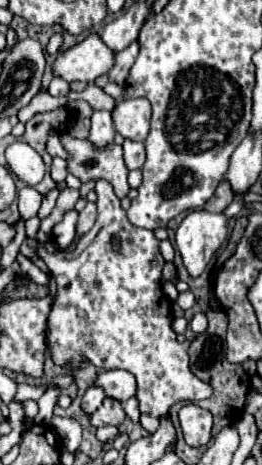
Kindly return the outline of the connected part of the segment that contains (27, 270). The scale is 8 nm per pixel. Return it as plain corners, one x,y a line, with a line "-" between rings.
19,255
17,261
19,261
19,265
21,265
21,273
27,275
31,281
35,281
37,285
49,285
49,275
45,275
45,273
43,273
41,269
37,269
35,265
29,265
29,259
27,259
27,257

